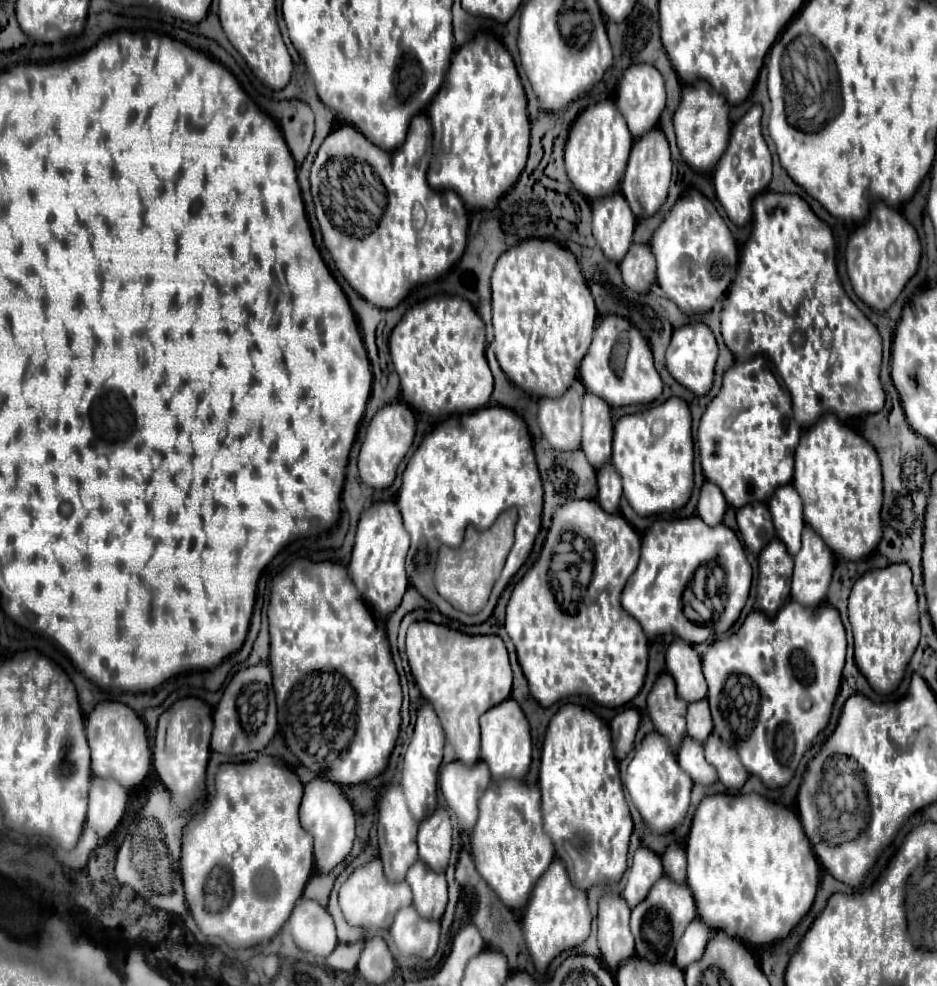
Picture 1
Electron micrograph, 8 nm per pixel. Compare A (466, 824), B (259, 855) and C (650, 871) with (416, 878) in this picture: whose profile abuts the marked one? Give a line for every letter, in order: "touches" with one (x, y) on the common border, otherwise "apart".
A: apart
B: apart
C: apart

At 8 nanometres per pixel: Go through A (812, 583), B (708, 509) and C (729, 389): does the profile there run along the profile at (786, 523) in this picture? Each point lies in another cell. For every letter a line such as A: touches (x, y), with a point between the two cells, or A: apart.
A: touches (801, 540)
B: apart
C: touches (777, 488)

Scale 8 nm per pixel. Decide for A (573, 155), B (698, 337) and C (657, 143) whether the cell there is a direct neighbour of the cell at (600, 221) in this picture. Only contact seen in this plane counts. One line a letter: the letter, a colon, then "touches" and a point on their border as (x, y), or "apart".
A: touches (605, 197)
B: apart
C: touches (628, 204)

